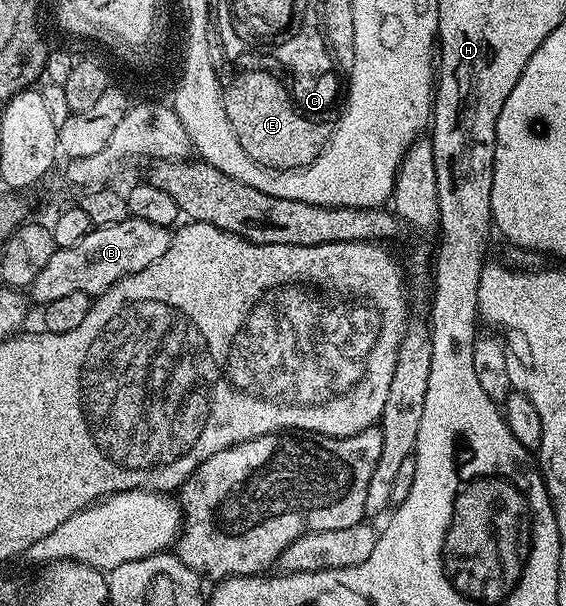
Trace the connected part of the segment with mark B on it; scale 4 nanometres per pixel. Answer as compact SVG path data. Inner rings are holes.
M132 216L119 224L93 228L73 247L57 249L51 260L47 260L43 272L39 272L39 276L35 276L33 281L32 301L44 304L51 300L59 300L71 292L99 295L111 289L128 274L143 272L147 264L155 264L155 260L159 260L159 256L163 256L163 252L169 250L172 239L170 227L150 224L147 220L139 220Z

